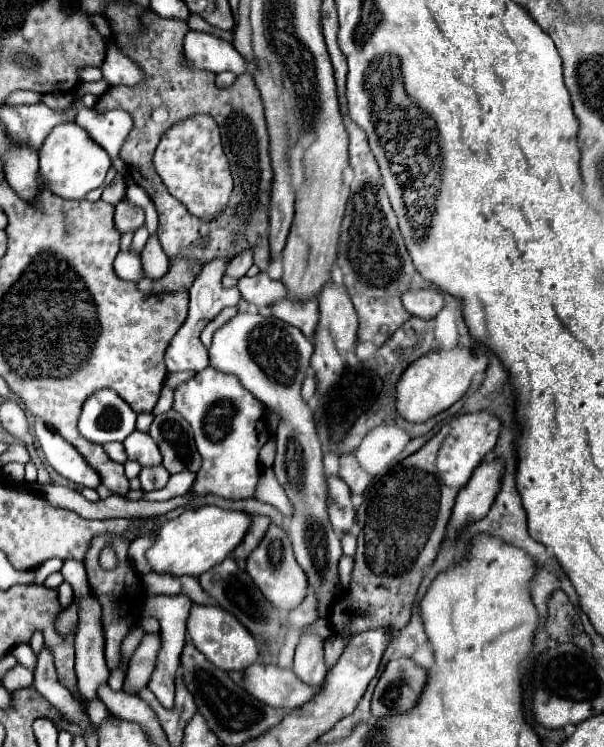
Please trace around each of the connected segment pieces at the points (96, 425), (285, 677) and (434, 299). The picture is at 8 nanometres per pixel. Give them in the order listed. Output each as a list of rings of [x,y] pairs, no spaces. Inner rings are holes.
[[[111,389],[93,393],[81,411],[79,431],[93,443],[125,441],[135,431],[135,411]]]
[[[255,663],[245,671],[243,687],[259,701],[285,709],[299,709],[299,705],[311,701],[319,691],[319,687],[301,683],[291,669],[263,663]]]
[[[409,289],[401,297],[405,309],[411,315],[431,319],[443,307],[443,295],[439,289]]]

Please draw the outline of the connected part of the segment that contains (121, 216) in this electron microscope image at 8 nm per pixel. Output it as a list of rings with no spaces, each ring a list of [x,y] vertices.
[[[121,201],[115,207],[115,227],[119,229],[119,233],[135,231],[143,225],[143,221],[145,221],[143,207],[137,207],[137,205],[125,203],[125,201]]]

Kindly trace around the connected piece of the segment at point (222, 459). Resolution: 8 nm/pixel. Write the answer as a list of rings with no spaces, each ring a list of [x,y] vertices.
[[[207,367],[193,379],[181,383],[175,389],[173,409],[179,411],[195,433],[195,445],[203,459],[191,495],[217,495],[223,499],[253,499],[259,483],[259,441],[265,445],[265,431],[257,431],[257,423],[263,417],[261,403],[247,393],[237,377],[221,375]]]

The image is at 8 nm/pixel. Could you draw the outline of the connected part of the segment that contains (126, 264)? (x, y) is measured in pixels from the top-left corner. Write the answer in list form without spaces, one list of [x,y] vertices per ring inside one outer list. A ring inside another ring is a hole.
[[[129,249],[129,251],[119,251],[115,257],[115,273],[121,279],[137,281],[143,277],[143,267],[141,267],[141,257]]]

